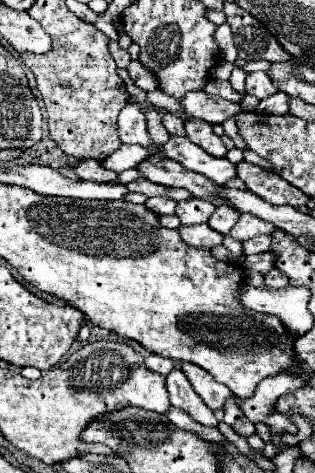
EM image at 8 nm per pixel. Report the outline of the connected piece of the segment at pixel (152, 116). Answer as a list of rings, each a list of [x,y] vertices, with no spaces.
[[[143,108],[143,112],[145,112],[147,120],[149,120],[147,130],[149,130],[149,136],[151,136],[154,146],[159,147],[166,143],[170,138],[170,134],[163,124],[161,124],[161,116],[159,116],[155,110],[145,110],[145,108]]]

